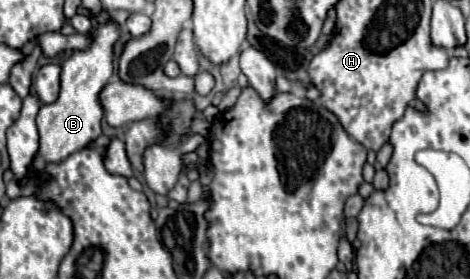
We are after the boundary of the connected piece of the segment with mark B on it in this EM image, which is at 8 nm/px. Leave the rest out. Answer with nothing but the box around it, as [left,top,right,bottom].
[18,22,118,186]

